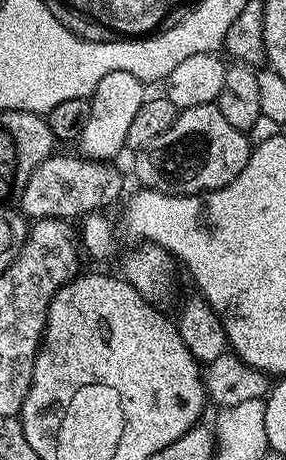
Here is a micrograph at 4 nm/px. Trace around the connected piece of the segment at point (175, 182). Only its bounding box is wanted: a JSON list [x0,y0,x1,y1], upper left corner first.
[135,104,253,196]

